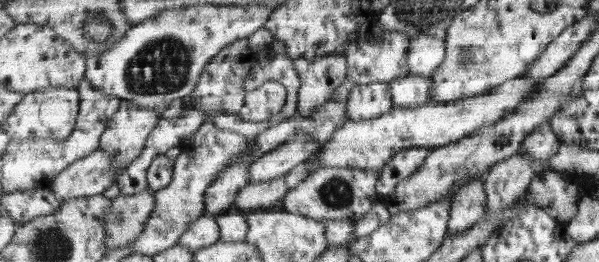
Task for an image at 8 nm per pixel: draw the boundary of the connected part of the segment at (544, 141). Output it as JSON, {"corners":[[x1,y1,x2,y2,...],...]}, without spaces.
{"corners":[[550,121,544,122,534,129,522,142,519,154,527,154,529,158,552,158,559,153,561,138,554,132]]}

